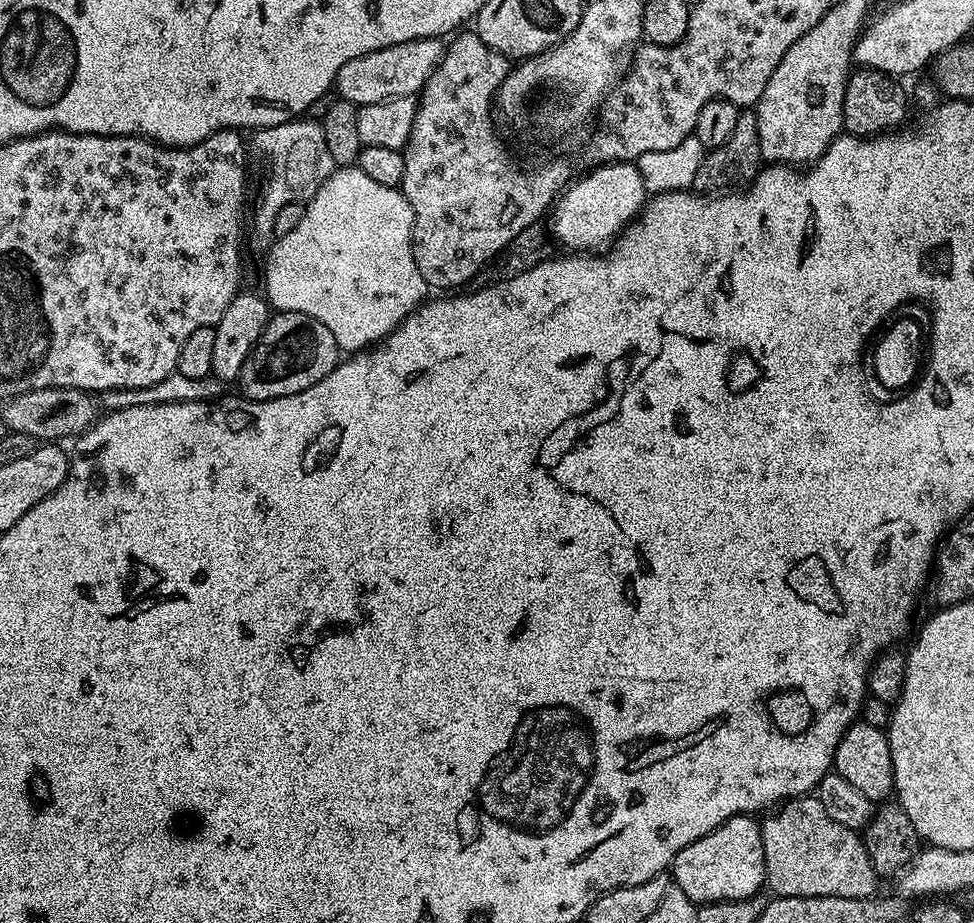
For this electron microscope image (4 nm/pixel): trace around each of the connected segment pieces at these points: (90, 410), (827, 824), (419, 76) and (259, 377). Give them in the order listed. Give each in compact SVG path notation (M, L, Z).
M39 388L13 396L3 405L2 421L9 432L30 434L37 442L64 442L67 436L87 433L98 419L98 404L81 388Z
M815 795L785 800L768 815L763 817L760 833L766 854L766 884L769 889L773 888L776 896L867 900L875 893L872 891L876 888L878 874L870 862L870 854L866 854L861 833L834 822L834 818L822 810L822 802Z
M427 36L421 40L386 46L365 56L350 58L350 62L346 62L342 70L338 70L335 91L340 91L337 92L339 99L349 100L357 106L399 96L416 96L430 78L430 74L434 74L434 70L442 62L445 47L443 39Z
M276 312L246 358L238 387L250 400L273 400L279 396L298 394L326 378L341 359L342 353L334 342L334 334L330 334L322 322L297 312Z

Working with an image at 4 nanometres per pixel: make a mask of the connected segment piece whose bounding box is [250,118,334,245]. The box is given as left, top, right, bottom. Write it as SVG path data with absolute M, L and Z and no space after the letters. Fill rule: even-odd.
M319 119L287 120L284 124L275 124L269 128L257 128L251 136L251 151L253 148L268 167L268 177L260 192L260 205L256 208L256 240L267 245L273 239L272 227L274 218L278 218L278 210L290 204L307 204L322 182L326 182L326 178L332 175L334 165L326 146L324 126Z

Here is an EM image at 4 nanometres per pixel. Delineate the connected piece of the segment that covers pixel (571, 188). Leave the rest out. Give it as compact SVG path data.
M635 163L601 164L591 170L581 180L576 178L569 183L550 212L552 232L568 250L600 250L611 245L646 203L644 183Z

